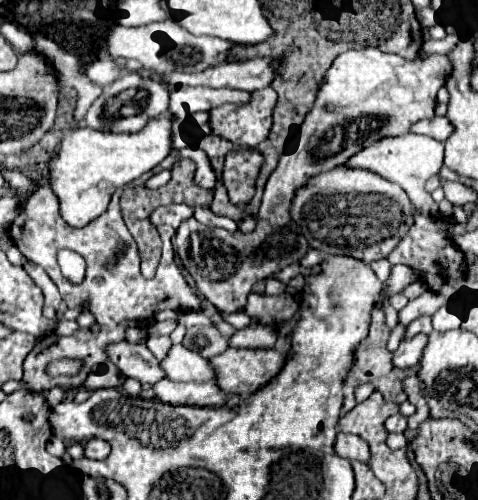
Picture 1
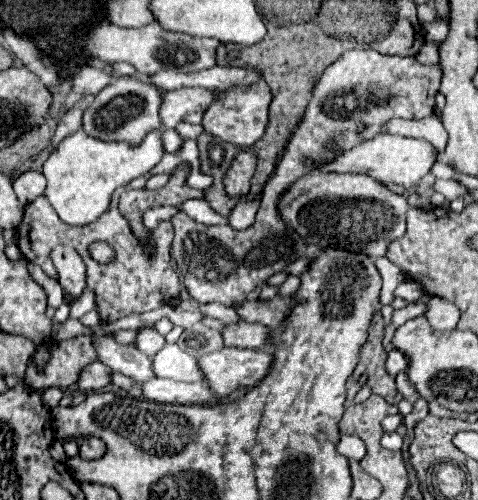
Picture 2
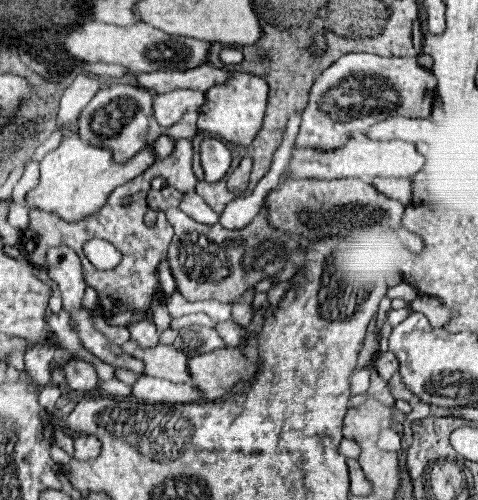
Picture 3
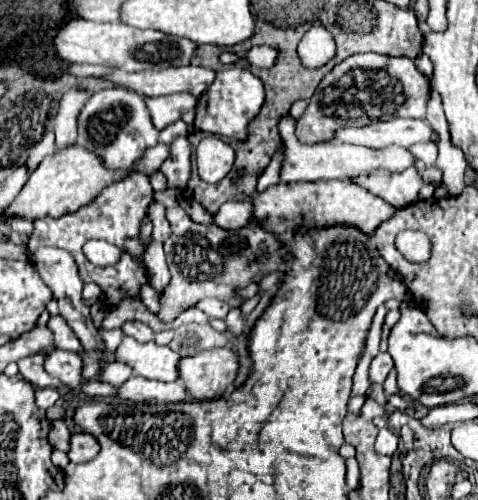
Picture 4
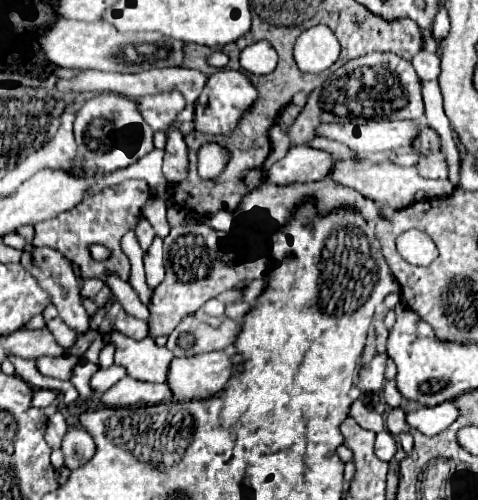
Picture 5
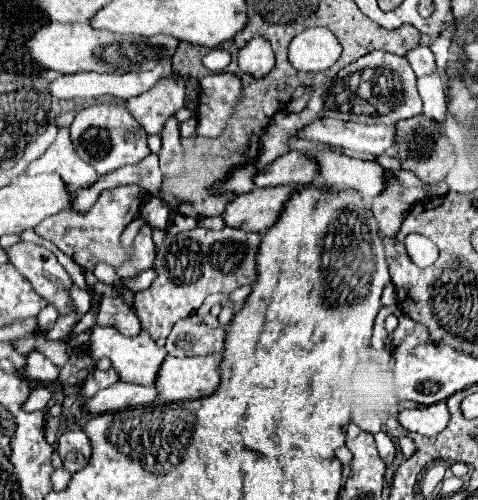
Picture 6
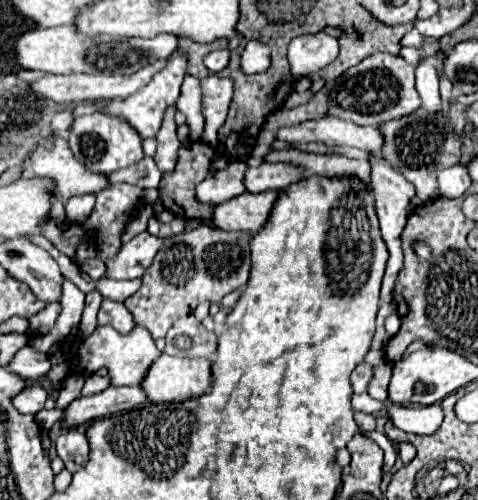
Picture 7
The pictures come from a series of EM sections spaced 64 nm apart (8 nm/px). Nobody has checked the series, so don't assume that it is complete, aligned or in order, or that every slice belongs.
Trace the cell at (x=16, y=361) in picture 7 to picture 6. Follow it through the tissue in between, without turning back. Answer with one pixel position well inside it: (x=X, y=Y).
(x=38, y=368)

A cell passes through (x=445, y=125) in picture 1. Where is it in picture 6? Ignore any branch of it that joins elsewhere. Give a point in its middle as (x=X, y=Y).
(x=372, y=140)

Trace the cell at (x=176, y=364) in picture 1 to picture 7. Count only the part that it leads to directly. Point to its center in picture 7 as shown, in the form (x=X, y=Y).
(x=126, y=357)

